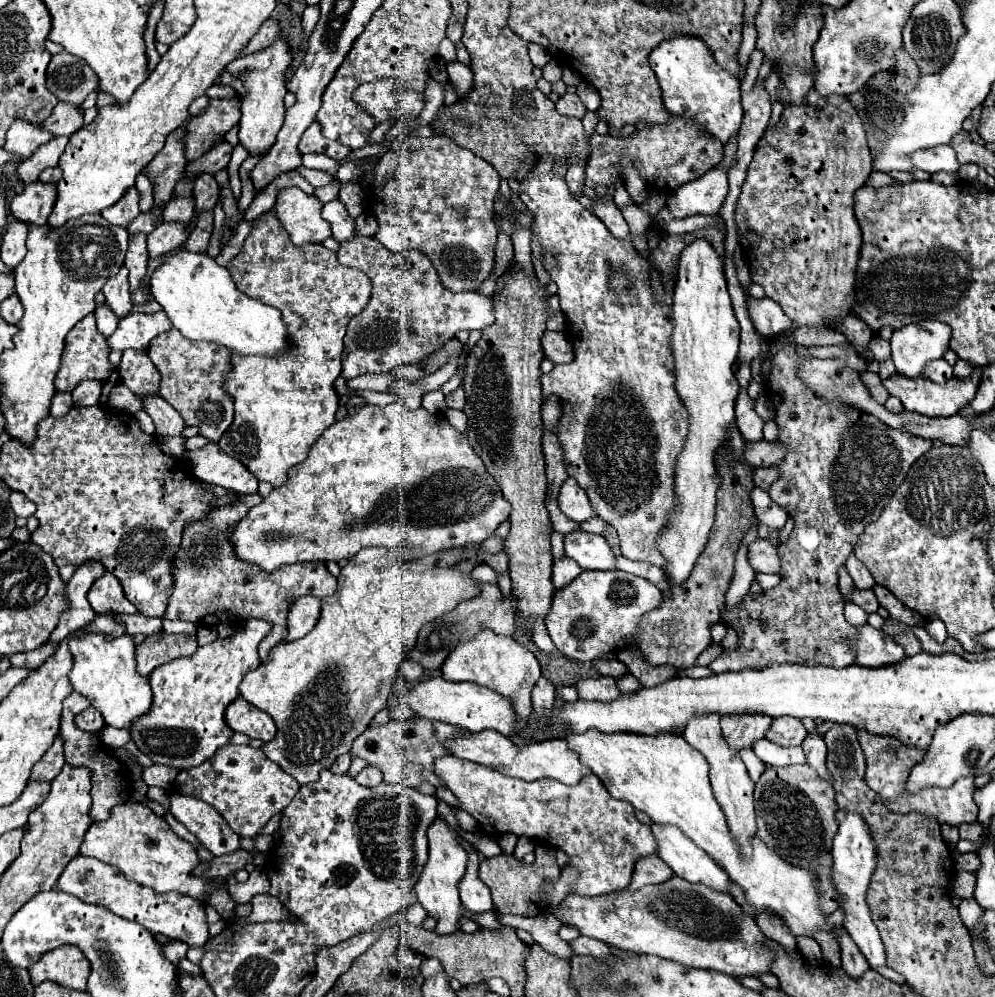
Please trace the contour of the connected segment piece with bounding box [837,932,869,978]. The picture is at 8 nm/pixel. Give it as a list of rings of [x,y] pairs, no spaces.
[[[841,932],[839,936],[839,946],[841,946],[841,968],[845,970],[847,976],[851,978],[859,978],[865,974],[865,970],[869,970],[869,964],[865,960],[865,956],[859,952],[857,944],[851,940],[851,936],[847,932]]]

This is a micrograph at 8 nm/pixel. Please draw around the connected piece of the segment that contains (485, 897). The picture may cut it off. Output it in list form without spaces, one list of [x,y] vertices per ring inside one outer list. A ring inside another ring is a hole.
[[[452,829],[452,831],[469,855],[467,872],[465,872],[463,880],[459,882],[459,894],[461,894],[463,906],[467,910],[471,910],[471,912],[477,912],[477,914],[489,912],[489,910],[493,910],[493,902],[491,902],[489,888],[479,880],[479,874],[477,874],[477,870],[479,870],[479,854],[456,830]]]

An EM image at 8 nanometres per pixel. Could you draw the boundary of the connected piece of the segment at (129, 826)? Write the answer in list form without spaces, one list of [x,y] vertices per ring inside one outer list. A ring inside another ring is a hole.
[[[121,804],[111,812],[109,820],[93,822],[89,828],[89,838],[83,840],[79,852],[117,866],[127,880],[149,886],[159,894],[177,890],[197,900],[205,900],[205,904],[215,908],[225,920],[233,912],[233,898],[227,892],[227,880],[199,880],[199,876],[191,876],[191,868],[197,868],[201,862],[197,848],[179,838],[167,826],[165,818],[153,814],[151,808],[143,804]]]

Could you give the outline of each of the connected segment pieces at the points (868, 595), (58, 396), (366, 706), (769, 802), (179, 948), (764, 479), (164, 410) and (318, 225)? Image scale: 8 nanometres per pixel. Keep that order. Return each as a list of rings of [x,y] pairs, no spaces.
[[[855,590],[853,596],[851,596],[851,600],[857,606],[861,606],[865,612],[869,612],[869,614],[877,612],[877,608],[879,608],[879,602],[877,602],[877,596],[875,596],[873,590]]]
[[[55,392],[53,402],[51,402],[51,414],[53,416],[65,416],[71,406],[73,406],[71,392]]]
[[[363,548],[349,558],[337,576],[335,594],[323,598],[323,610],[315,628],[305,638],[275,646],[269,660],[249,672],[239,686],[241,696],[271,714],[277,724],[277,736],[261,748],[267,758],[277,762],[299,784],[319,780],[319,772],[329,768],[337,756],[349,752],[353,740],[363,734],[373,716],[385,708],[393,678],[397,676],[401,660],[413,648],[417,632],[473,596],[479,596],[479,582],[453,566],[435,564],[423,572],[413,572],[405,560],[389,548]]]
[[[807,764],[785,768],[767,766],[759,782],[755,784],[755,814],[759,838],[767,842],[767,846],[771,846],[783,860],[801,868],[811,868],[817,874],[821,886],[821,904],[827,914],[833,914],[833,910],[843,904],[843,898],[839,898],[831,880],[831,842],[839,826],[835,812],[837,804],[833,786],[821,780]]]
[[[169,940],[169,942],[165,942],[163,946],[161,946],[161,952],[163,952],[163,956],[175,966],[175,968],[179,968],[179,962],[185,958],[185,954],[187,954],[187,944],[183,944],[183,942],[179,942],[179,940]]]
[[[757,468],[753,474],[753,480],[759,488],[767,490],[775,480],[779,478],[779,470],[777,468]]]
[[[149,396],[143,398],[145,404],[145,412],[153,418],[155,422],[155,434],[165,438],[165,436],[181,436],[181,432],[185,430],[183,426],[183,418],[179,416],[179,412],[175,412],[175,408],[171,408],[167,402],[163,402],[161,396]]]
[[[299,188],[281,190],[275,204],[277,218],[295,246],[319,244],[331,236],[329,224],[321,218],[321,208],[323,204],[315,196]]]

